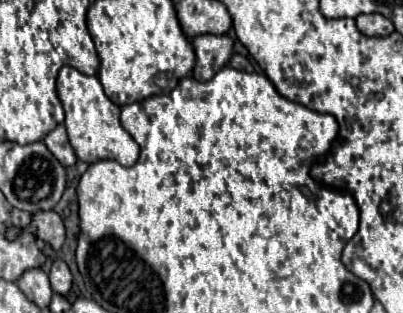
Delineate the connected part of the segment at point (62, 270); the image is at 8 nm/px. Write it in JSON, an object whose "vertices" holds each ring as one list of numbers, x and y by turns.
{"vertices":[[54,260,52,262,52,268,50,268,50,284,52,284,52,290,60,296,66,296,72,288,72,274,70,274,70,268,66,266,64,260]]}

